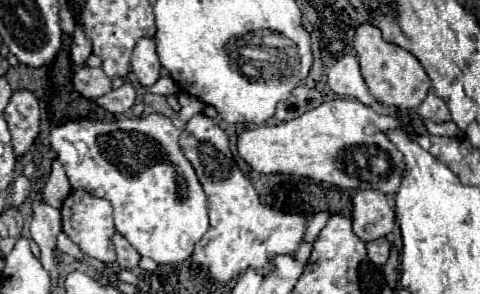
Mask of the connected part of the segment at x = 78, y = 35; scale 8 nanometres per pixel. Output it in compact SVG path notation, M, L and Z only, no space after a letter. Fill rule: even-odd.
M80 22L76 24L76 30L74 30L74 36L72 36L70 48L72 48L72 62L74 62L78 68L82 68L84 62L86 62L86 58L88 58L90 52L92 52L92 44L90 44L90 40L86 38Z

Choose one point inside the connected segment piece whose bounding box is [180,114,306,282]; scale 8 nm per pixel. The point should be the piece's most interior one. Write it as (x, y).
(243, 232)

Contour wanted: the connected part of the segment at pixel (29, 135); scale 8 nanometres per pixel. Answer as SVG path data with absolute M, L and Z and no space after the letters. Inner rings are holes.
M26 90L14 92L6 106L6 122L12 134L14 154L16 158L22 158L40 130L40 110L36 96Z

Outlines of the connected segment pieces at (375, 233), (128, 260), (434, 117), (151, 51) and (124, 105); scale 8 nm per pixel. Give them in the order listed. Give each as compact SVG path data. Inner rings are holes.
M360 190L352 198L354 234L362 242L388 236L394 230L394 208L380 190Z
M120 234L114 236L114 246L116 246L116 254L118 254L118 264L122 268L136 268L140 262L140 254L128 244L128 240Z
M432 90L428 92L426 100L420 104L416 114L420 114L424 120L430 120L430 122L448 122L450 120L450 110L448 110L446 102L442 98L438 98Z
M140 38L132 52L132 70L142 86L152 86L160 78L160 60L152 38Z
M126 82L122 88L110 90L108 94L100 96L96 102L98 102L98 106L106 108L106 110L112 112L112 114L122 114L122 112L126 112L126 110L132 108L134 98L136 98L134 88L132 88L130 82Z

